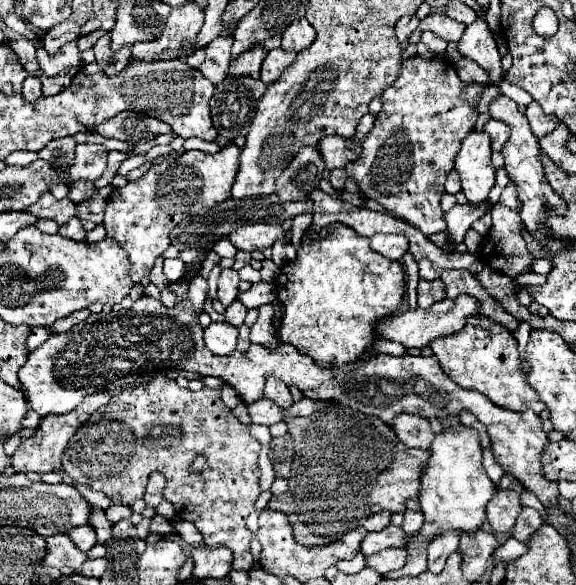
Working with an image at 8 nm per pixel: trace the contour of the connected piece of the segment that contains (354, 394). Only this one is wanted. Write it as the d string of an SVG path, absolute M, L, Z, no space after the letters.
M196 276L190 282L186 298L174 308L166 308L160 300L142 296L128 310L112 310L110 314L90 314L68 332L52 334L48 342L28 354L28 362L20 368L18 378L24 388L24 396L32 410L40 416L64 414L74 410L88 394L106 392L114 394L128 388L128 384L150 380L156 374L190 372L196 376L220 376L226 384L234 386L244 402L256 402L262 398L266 376L274 374L288 386L294 384L308 398L336 400L352 410L378 416L386 424L398 414L416 414L426 420L458 416L462 410L474 414L488 430L490 448L496 462L506 474L518 478L526 490L534 492L542 504L558 502L558 486L546 482L542 474L542 450L548 442L542 432L540 416L532 410L512 412L492 404L476 390L464 390L450 380L436 356L372 356L366 364L352 368L320 368L312 358L296 352L290 344L278 344L276 350L252 344L246 352L232 352L228 356L212 354L204 344L204 328L198 322L204 310L204 298L208 282Z

